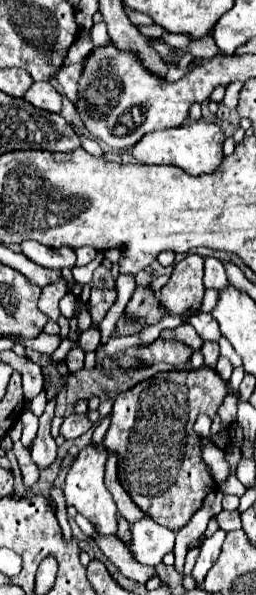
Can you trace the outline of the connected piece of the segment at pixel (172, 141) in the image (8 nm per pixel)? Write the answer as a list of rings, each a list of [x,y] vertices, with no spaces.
[[[194,121],[186,123],[176,129],[162,129],[154,133],[146,133],[134,147],[130,147],[130,155],[142,163],[142,165],[176,165],[182,167],[190,175],[202,175],[212,173],[218,169],[222,161],[222,143],[224,143],[224,131],[214,123]]]

